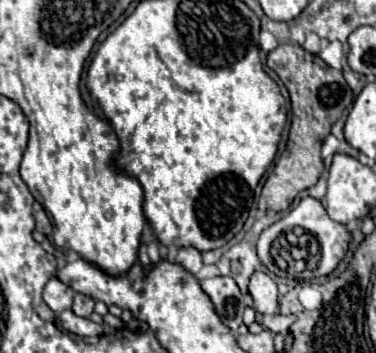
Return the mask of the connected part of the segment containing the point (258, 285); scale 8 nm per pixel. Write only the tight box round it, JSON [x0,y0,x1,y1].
[250,271,278,315]

